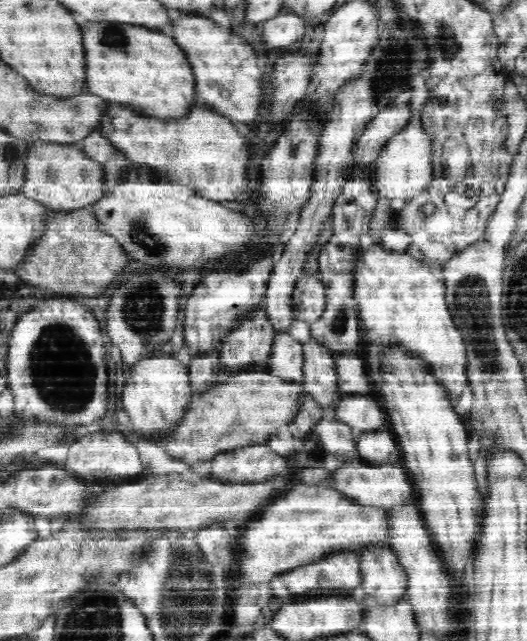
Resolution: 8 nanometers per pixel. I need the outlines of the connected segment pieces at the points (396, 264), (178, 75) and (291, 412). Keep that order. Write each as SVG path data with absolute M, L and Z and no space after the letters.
M381 238L373 239L373 241L370 248L362 248L360 243L358 244L358 248L354 250L356 260L352 266L354 296L360 306L360 320L366 326L370 340L376 344L384 344L384 342L404 344L410 350L414 350L418 356L430 358L434 374L438 374L438 376L442 374L440 382L458 398L464 389L464 382L468 381L464 376L466 352L464 352L462 336L450 320L450 312L446 306L445 281L442 282L440 278L430 272L430 267L422 262L422 256L416 253L412 247L405 248L404 252L396 252L396 250L388 250L381 243Z
M93 22L81 26L86 42L86 58L88 58L88 78L92 94L114 100L118 104L128 105L132 110L141 112L141 116L150 119L186 118L196 108L196 78L194 70L188 62L186 51L169 32L150 32L140 25L127 25L119 22Z
M268 372L238 374L226 384L205 392L202 398L192 398L186 422L182 422L173 437L164 438L157 445L190 465L212 460L213 455L220 452L252 444L266 444L278 430L296 422L302 400L304 386L300 382L288 382L280 376L268 376Z

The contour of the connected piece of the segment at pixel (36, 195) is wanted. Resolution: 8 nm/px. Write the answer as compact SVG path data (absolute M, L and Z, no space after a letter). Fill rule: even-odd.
M36 140L31 144L27 175L21 190L54 211L77 211L101 201L110 190L105 178L107 170L96 158L90 158L80 144Z

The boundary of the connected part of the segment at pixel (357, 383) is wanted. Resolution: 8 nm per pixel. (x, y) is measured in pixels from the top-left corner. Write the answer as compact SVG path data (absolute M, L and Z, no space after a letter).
M352 354L338 356L338 374L340 374L340 388L344 388L346 394L350 392L368 394L372 388L366 362L358 356L352 356Z

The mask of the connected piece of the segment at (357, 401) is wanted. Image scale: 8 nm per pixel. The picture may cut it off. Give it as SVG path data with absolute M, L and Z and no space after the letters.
M372 396L344 398L332 414L352 426L356 433L386 430L388 416L378 400Z

